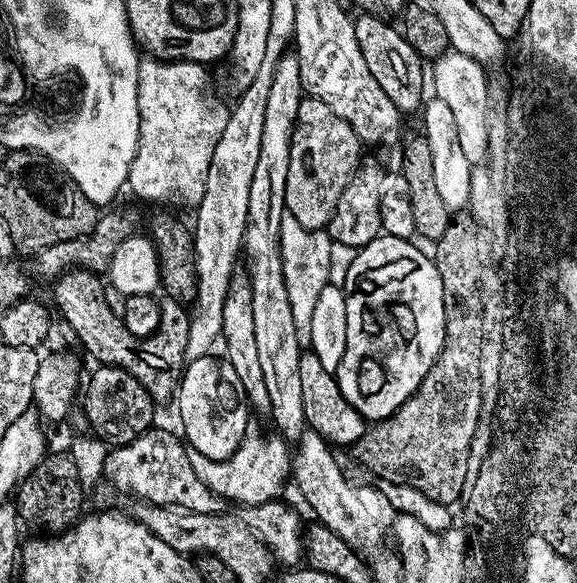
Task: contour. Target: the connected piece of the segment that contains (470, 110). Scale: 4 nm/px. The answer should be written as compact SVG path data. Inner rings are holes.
M457 52L441 54L433 59L434 82L432 78L433 93L444 104L448 104L452 116L456 116L456 132L460 135L460 144L464 148L464 156L468 156L470 163L481 163L486 157L488 148L489 127L487 125L487 99L486 88L488 74L485 74L483 63L472 60L468 56Z

